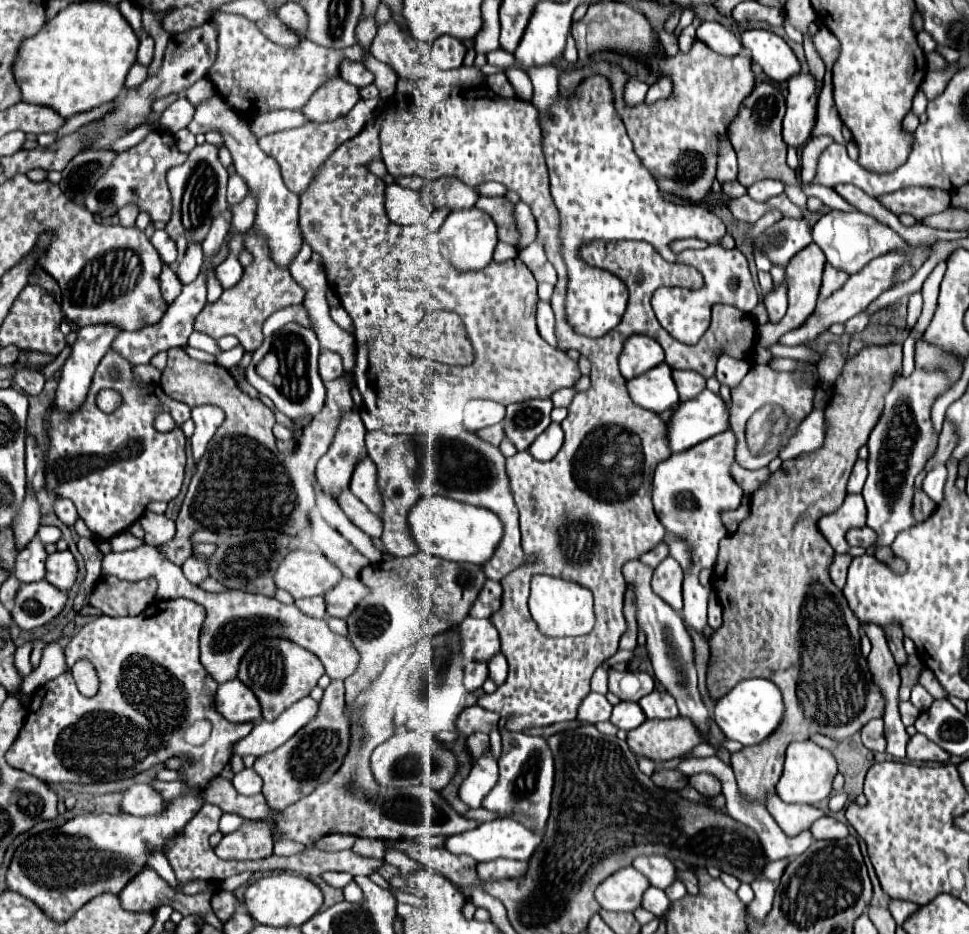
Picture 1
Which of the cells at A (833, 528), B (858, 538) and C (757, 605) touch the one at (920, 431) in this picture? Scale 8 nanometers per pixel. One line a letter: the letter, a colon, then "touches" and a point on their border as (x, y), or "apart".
A: touches (866, 508)
B: touches (874, 531)
C: touches (882, 406)

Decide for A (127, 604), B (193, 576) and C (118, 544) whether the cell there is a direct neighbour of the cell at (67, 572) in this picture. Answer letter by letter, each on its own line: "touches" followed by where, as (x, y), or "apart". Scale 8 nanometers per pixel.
A: apart
B: apart
C: apart

